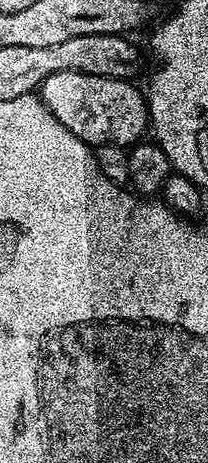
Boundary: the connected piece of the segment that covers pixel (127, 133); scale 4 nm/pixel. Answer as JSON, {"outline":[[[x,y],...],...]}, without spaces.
{"outline":[[[82,72],[51,74],[41,83],[39,95],[43,103],[84,144],[119,144],[132,146],[146,135],[149,128],[149,105],[141,92],[125,78],[96,76]]]}

